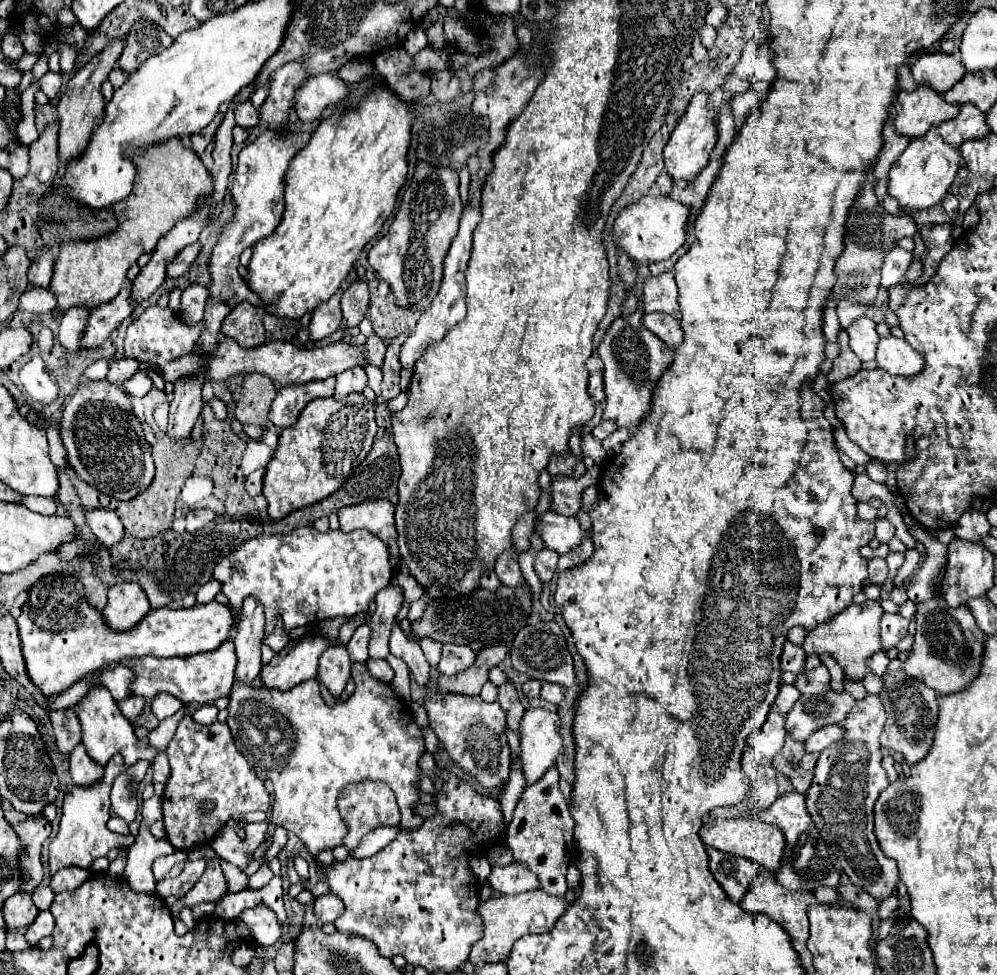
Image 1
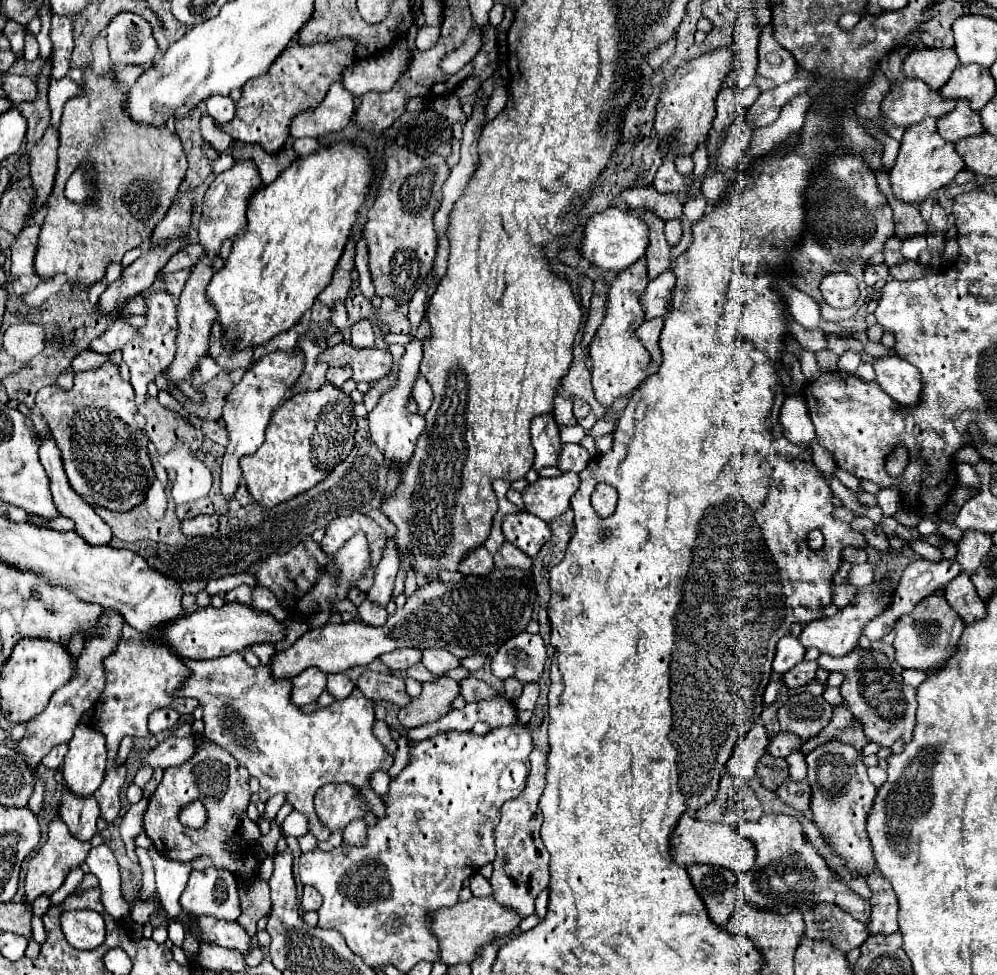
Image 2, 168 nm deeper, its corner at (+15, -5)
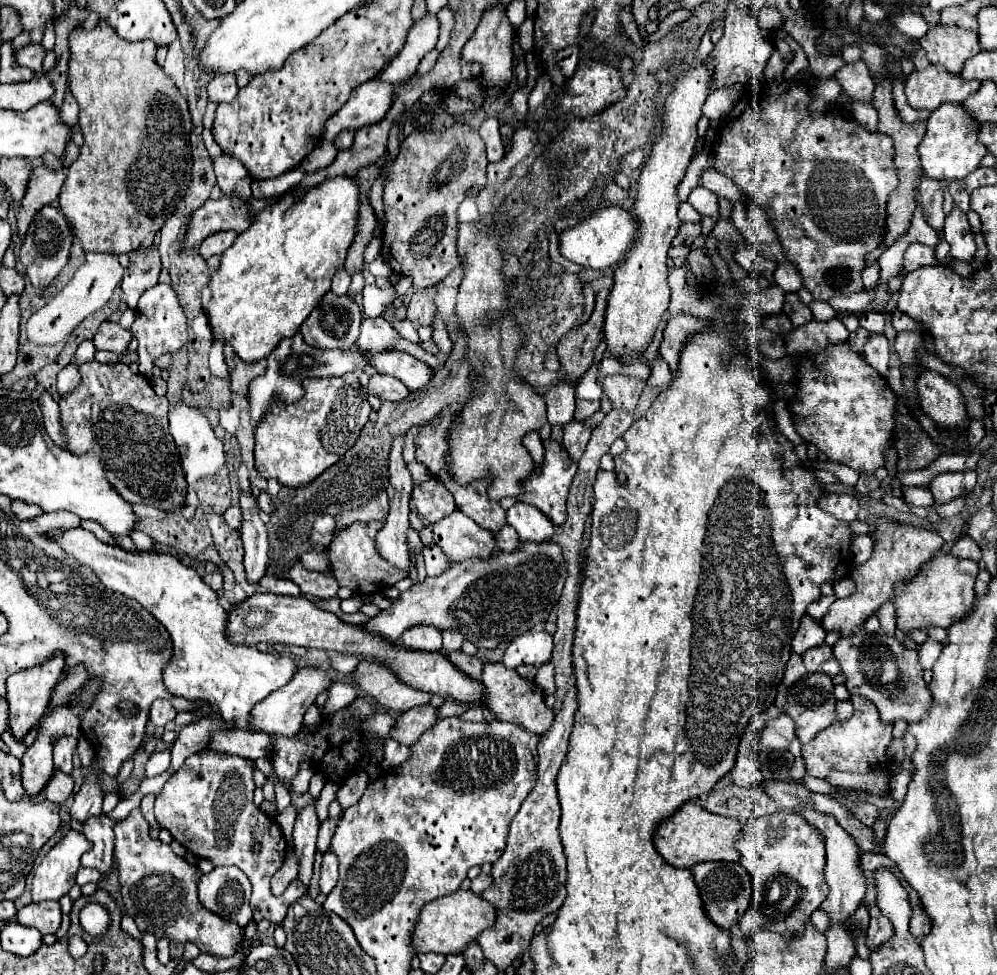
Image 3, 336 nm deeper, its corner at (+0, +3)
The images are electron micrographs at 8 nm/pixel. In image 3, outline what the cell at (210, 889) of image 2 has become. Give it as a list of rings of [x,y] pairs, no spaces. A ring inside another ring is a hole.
[[[219,866],[199,880],[199,900],[213,914],[247,926],[253,918],[249,908],[251,882],[235,866]]]

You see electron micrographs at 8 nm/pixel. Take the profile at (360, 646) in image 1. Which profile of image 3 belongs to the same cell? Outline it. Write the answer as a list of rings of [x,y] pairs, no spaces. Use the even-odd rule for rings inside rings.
[[[333,682],[329,688],[327,704],[321,708],[321,716],[331,716],[345,706],[349,706],[357,698],[357,688],[349,682]]]

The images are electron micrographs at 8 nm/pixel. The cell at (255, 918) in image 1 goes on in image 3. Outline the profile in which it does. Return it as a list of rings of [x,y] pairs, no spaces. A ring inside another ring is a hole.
[[[135,808],[115,828],[115,862],[119,864],[119,884],[125,904],[125,914],[133,916],[141,934],[151,932],[157,940],[169,938],[173,944],[193,942],[201,952],[211,956],[233,956],[237,944],[243,940],[243,928],[235,922],[223,920],[201,906],[197,898],[197,884],[201,872],[197,866],[187,866],[183,856],[177,856],[169,844],[149,836],[149,822],[141,810]]]

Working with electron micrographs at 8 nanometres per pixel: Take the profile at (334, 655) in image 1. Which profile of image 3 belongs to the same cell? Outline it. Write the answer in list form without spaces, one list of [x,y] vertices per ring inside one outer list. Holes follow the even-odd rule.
[[[301,668],[295,678],[291,678],[291,682],[279,690],[275,690],[273,694],[269,694],[263,702],[259,702],[253,710],[251,710],[251,720],[249,720],[249,732],[267,732],[267,734],[275,734],[275,736],[285,736],[285,738],[293,738],[301,728],[303,728],[303,714],[307,712],[307,708],[315,702],[317,694],[327,690],[331,686],[331,680],[327,676],[325,670],[321,668]]]

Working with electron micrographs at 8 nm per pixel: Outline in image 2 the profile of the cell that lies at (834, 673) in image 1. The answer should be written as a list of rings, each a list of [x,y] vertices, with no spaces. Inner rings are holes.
[[[856,648],[844,658],[820,654],[818,666],[828,672],[846,674],[846,680],[840,686],[842,696],[846,698],[854,718],[862,720],[864,734],[870,742],[876,742],[880,748],[892,748],[896,740],[902,740],[904,744],[912,740],[912,730],[916,726],[916,688],[904,684],[902,676],[892,670],[882,650]]]

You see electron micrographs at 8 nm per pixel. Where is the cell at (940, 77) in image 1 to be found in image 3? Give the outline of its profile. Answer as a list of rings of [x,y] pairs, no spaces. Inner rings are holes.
[[[937,24],[929,28],[919,44],[931,64],[943,64],[951,74],[961,74],[965,60],[981,52],[977,32],[959,26]]]

